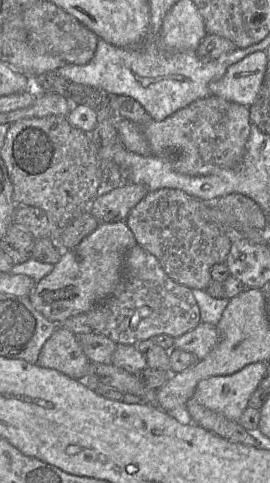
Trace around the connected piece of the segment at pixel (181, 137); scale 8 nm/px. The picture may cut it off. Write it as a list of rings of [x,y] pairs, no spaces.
[[[209,94],[183,107],[161,121],[143,126],[152,155],[167,162],[175,171],[190,176],[205,176],[237,165],[245,154],[250,136],[248,106]]]

